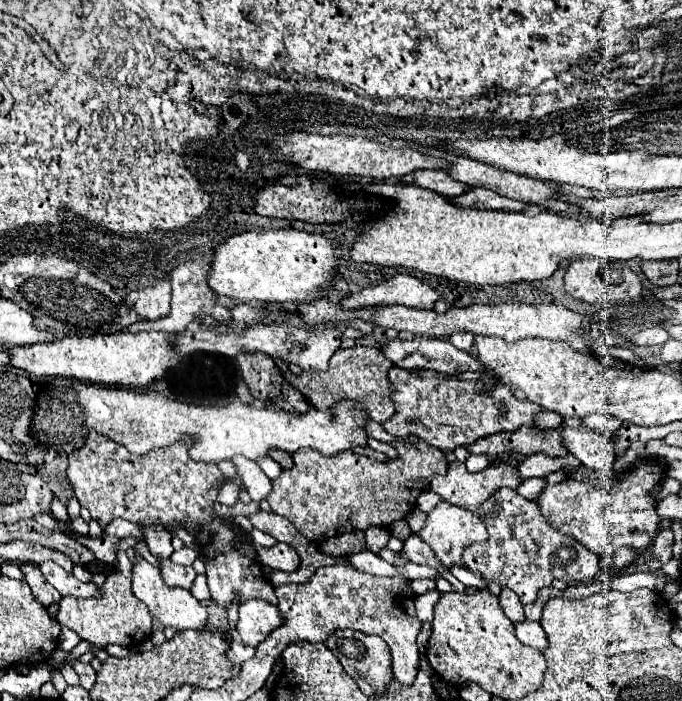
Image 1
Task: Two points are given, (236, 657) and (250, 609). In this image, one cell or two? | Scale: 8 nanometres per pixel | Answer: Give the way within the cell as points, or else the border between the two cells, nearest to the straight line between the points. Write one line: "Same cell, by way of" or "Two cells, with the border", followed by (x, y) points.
Two cells, with the border (235, 635), (240, 637), (240, 639), (245, 644), (248, 644), (252, 647), (256, 647)

